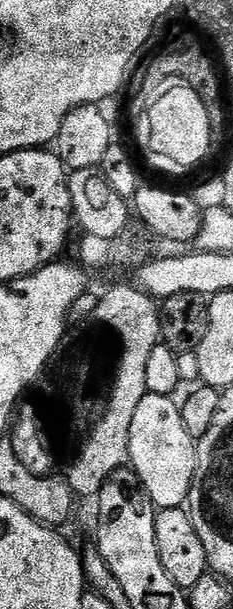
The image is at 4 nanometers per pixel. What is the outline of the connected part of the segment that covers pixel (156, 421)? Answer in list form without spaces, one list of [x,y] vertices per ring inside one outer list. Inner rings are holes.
[[[146,395],[132,417],[128,464],[149,494],[155,509],[180,508],[189,501],[197,457],[198,445],[184,427],[179,401],[174,396]]]

